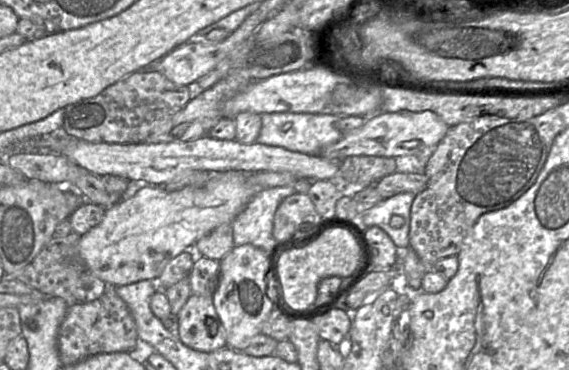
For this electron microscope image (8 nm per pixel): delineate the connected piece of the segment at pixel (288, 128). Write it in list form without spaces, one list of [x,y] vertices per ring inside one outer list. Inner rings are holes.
[[[292,112],[263,113],[261,114],[262,127],[256,142],[282,147],[289,151],[320,155],[323,147],[342,137],[342,132],[336,127],[336,123],[343,117],[348,116]]]

